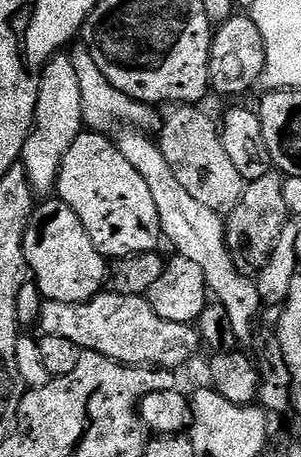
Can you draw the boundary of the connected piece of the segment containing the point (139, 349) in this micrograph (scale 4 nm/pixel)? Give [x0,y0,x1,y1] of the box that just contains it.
[39,293,201,371]

